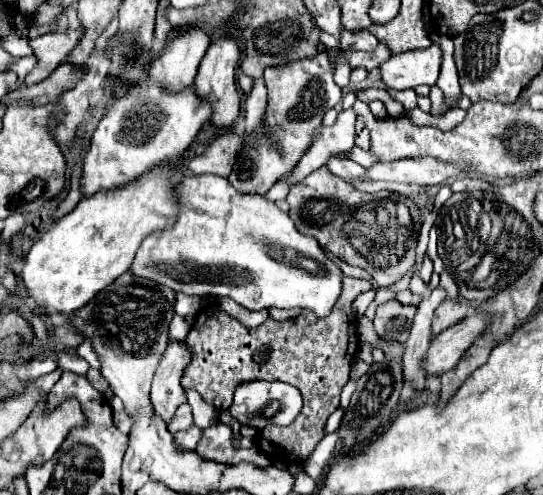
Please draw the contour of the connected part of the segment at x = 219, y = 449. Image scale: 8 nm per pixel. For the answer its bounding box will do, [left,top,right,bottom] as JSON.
[196,424,272,468]

